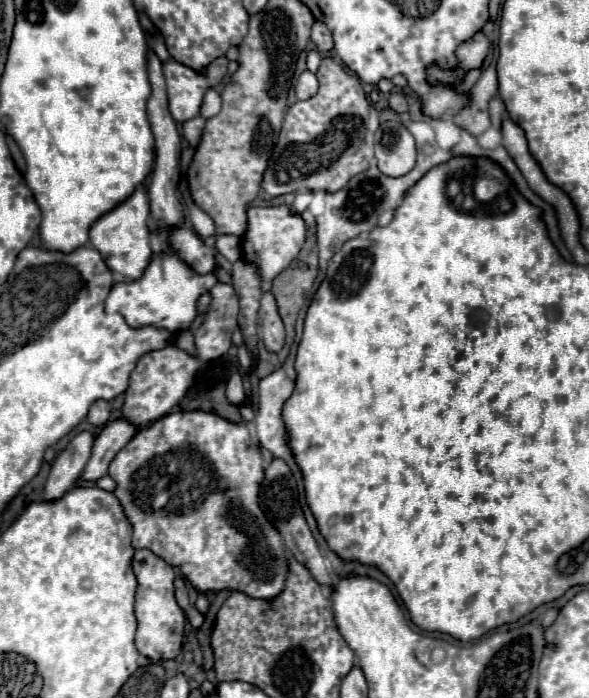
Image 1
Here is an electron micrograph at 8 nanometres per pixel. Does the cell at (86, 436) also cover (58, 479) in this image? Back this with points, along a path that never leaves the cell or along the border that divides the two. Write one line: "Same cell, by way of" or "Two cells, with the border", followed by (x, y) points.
Same cell, by way of (81, 460)

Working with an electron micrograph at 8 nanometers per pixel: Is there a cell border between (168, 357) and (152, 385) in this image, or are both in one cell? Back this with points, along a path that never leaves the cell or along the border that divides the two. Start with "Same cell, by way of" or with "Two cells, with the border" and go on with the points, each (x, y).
Same cell, by way of (151, 371)

